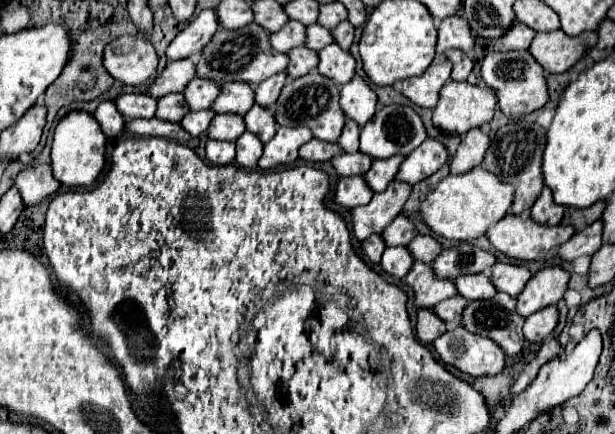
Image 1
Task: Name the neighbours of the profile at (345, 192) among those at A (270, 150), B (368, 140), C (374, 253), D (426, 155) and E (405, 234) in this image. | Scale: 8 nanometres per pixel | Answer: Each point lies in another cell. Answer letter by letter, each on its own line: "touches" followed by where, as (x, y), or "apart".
A: apart
B: apart
C: apart
D: apart
E: apart

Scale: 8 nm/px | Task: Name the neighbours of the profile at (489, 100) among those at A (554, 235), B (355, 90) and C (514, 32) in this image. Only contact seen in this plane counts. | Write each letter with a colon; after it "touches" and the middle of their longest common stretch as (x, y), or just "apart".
A: apart
B: apart
C: apart

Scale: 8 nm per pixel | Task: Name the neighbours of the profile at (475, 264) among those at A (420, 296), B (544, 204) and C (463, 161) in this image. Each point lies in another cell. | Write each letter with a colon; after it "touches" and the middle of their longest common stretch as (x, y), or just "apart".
A: touches (436, 276)
B: apart
C: apart

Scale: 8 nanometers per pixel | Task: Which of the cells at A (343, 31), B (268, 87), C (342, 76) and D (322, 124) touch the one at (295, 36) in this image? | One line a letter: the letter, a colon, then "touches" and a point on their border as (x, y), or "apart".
A: apart
B: apart
C: apart
D: apart

